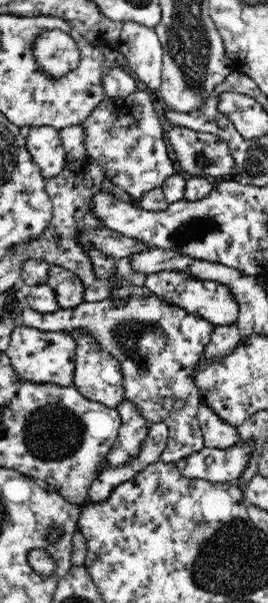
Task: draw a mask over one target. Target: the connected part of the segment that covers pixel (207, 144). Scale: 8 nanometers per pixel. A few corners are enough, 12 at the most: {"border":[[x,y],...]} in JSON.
{"border":[[167,134],[183,175],[224,177],[235,160],[219,136]]}

